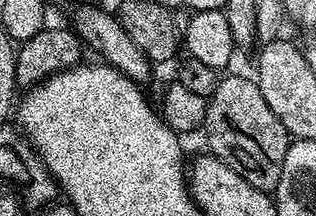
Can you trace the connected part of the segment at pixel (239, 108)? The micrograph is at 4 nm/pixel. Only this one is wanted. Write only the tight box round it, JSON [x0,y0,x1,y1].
[203,75,290,193]

